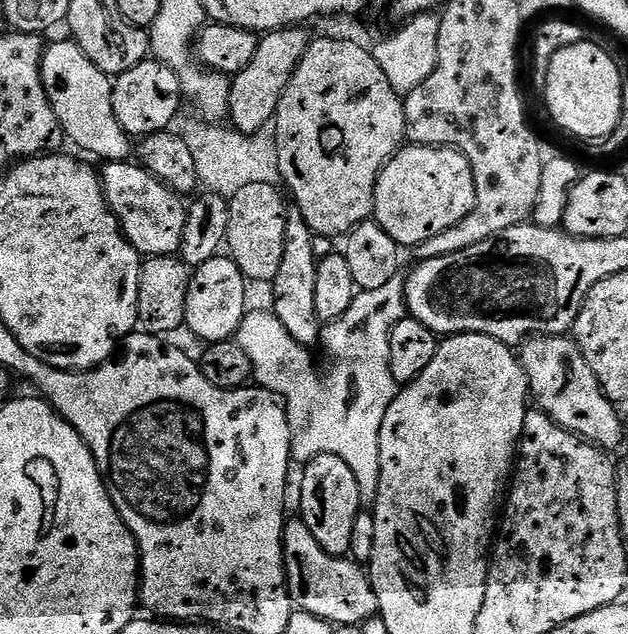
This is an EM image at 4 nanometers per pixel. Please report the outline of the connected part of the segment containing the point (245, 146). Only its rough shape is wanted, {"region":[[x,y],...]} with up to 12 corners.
{"region":[[177,118],[197,181],[225,199],[278,185],[277,124],[255,134]]}

